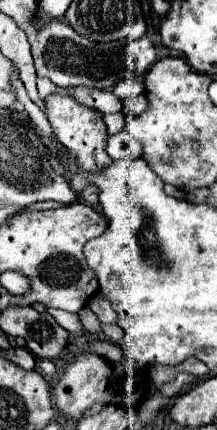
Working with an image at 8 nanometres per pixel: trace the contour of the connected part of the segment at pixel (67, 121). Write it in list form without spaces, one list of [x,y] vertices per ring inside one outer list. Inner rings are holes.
[[[48,96],[46,114],[52,126],[54,138],[62,142],[70,152],[76,152],[84,168],[100,168],[100,164],[112,162],[112,158],[106,154],[106,148],[104,148],[108,134],[100,112],[92,112],[92,108],[80,108],[80,104],[76,104],[74,100],[68,100],[68,96]]]

